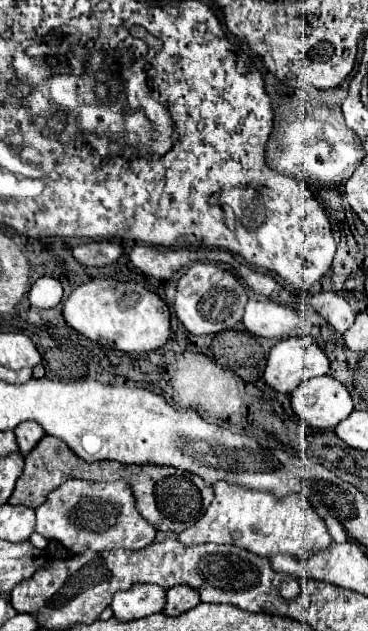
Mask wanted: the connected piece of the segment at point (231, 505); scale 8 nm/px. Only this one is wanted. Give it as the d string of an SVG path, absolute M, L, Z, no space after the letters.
M219 481L213 489L215 499L211 501L205 515L191 529L179 535L179 541L185 547L201 543L219 543L247 549L259 557L289 553L297 559L309 559L313 551L321 551L331 545L331 535L323 519L301 493L289 493L279 499L269 491L247 489L227 481Z

